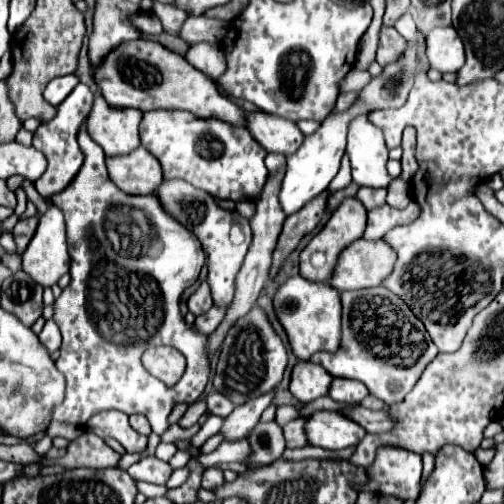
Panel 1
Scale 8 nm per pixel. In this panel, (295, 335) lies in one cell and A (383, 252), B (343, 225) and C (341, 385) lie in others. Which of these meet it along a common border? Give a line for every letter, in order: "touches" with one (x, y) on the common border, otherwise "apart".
A: touches (333, 287)
B: touches (312, 281)
C: apart

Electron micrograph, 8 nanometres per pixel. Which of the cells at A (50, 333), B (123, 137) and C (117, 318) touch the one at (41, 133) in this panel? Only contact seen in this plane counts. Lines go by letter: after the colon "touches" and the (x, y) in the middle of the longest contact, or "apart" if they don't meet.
A: apart
B: touches (90, 109)
C: touches (80, 166)

